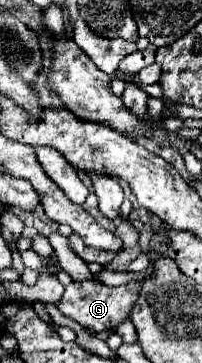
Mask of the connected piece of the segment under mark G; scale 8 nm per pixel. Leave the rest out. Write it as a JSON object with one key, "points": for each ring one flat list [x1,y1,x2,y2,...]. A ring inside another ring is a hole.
{"points":[[86,280,86,282,72,282,70,286,66,286,62,298,56,302,56,308,70,320,78,322,80,326,84,326,86,330,92,332,102,332,102,330,110,330,114,332,118,324,122,324,128,316,130,310,134,306,134,302,138,300,138,280,132,280,128,284,122,286,106,286,100,280]]}

